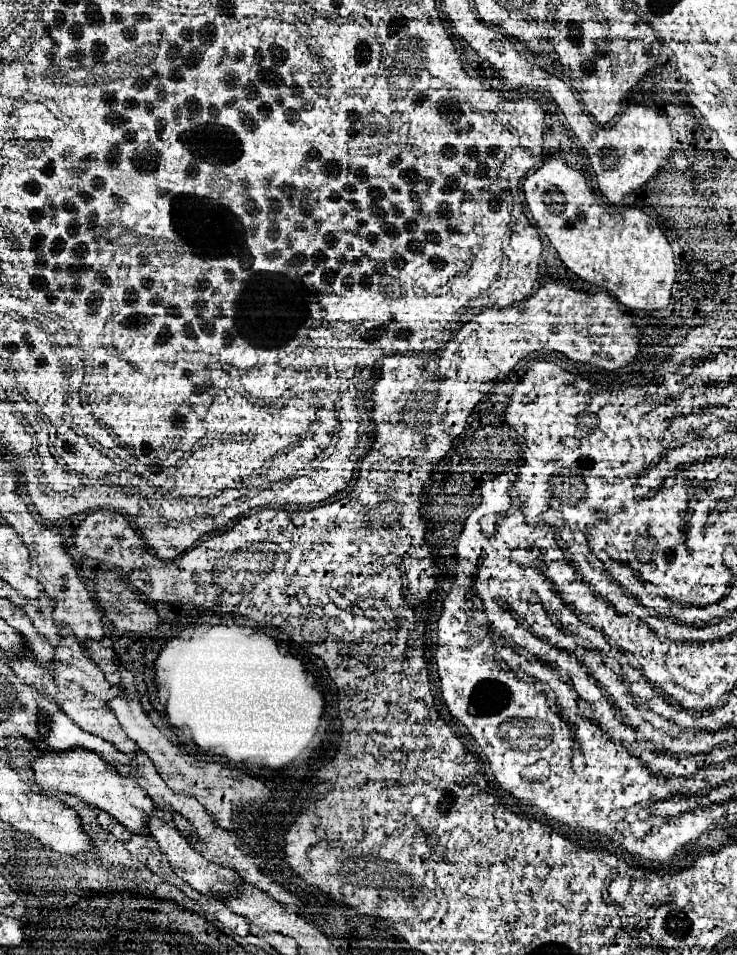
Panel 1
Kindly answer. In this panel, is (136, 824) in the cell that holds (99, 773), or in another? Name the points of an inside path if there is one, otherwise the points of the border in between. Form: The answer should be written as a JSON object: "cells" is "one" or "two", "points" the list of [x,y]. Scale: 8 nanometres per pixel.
{"cells":"one","points":[[128,810]]}

